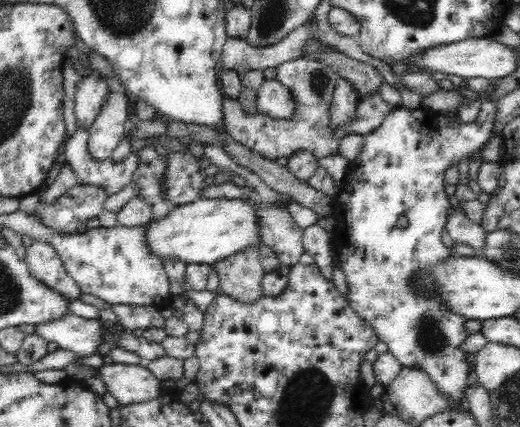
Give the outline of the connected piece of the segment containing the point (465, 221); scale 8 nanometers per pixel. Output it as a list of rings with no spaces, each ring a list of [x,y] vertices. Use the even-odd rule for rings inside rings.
[[[458,205],[454,207],[456,209],[455,214],[447,220],[447,230],[450,238],[453,242],[466,244],[477,252],[478,248],[484,246],[486,231],[482,228],[480,222],[470,220]]]

